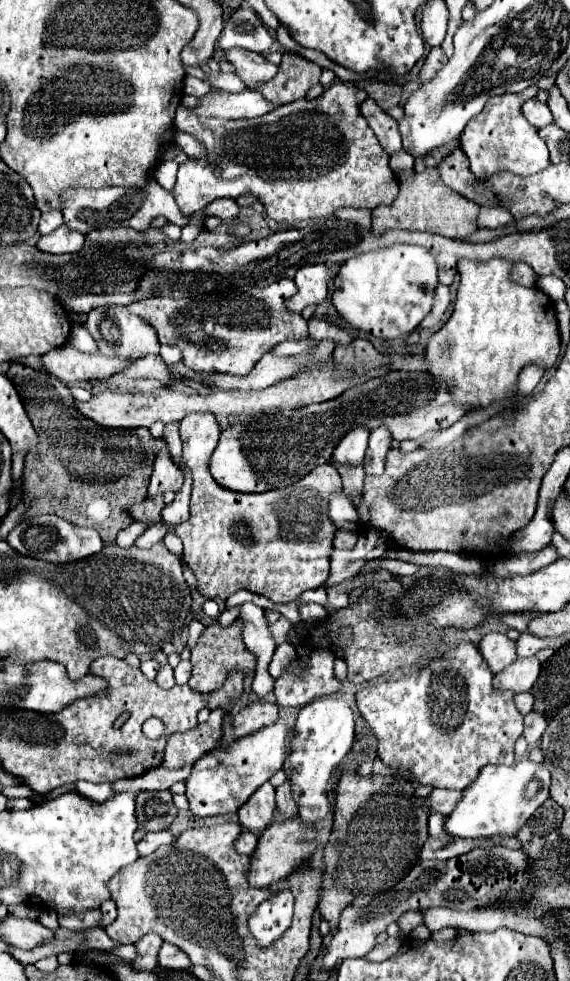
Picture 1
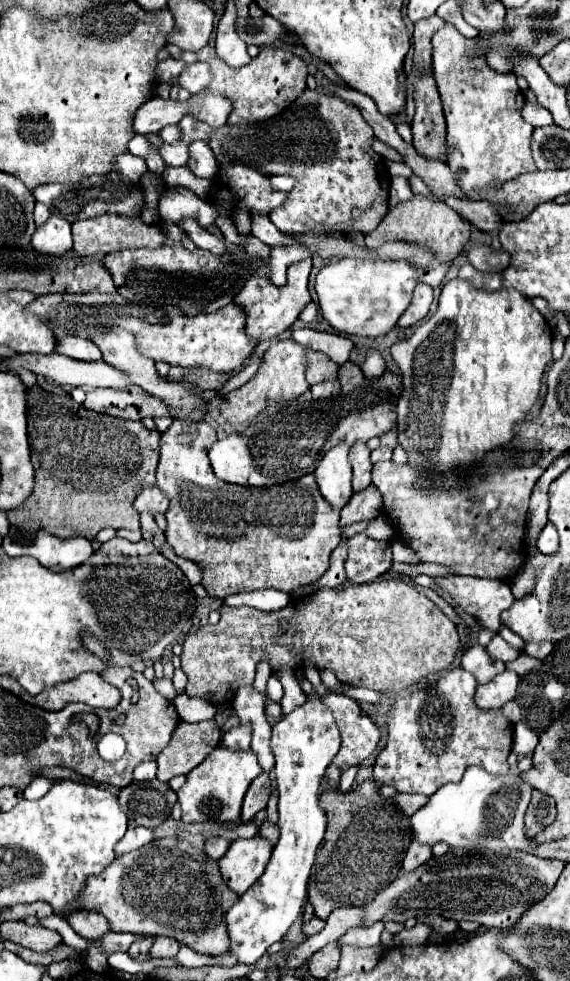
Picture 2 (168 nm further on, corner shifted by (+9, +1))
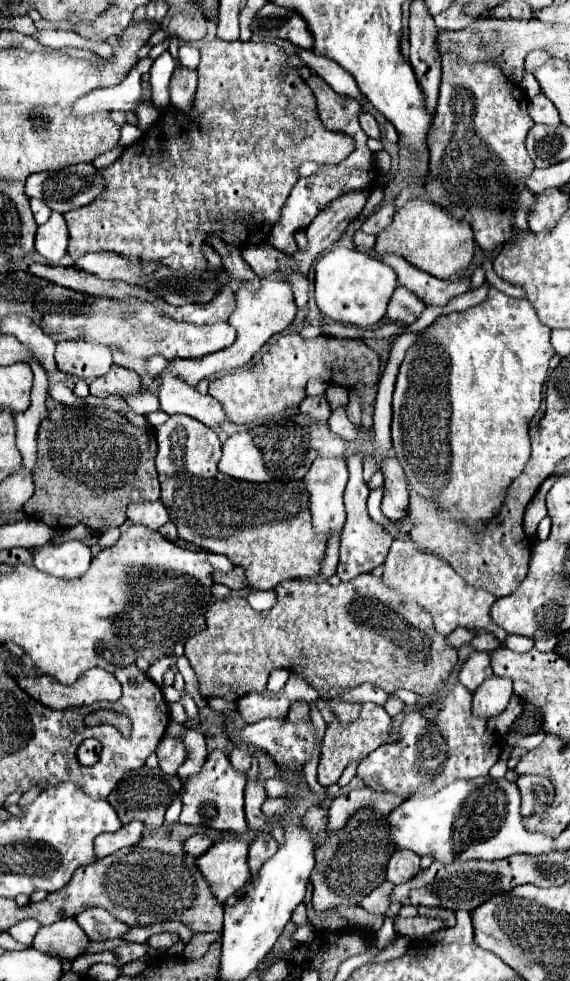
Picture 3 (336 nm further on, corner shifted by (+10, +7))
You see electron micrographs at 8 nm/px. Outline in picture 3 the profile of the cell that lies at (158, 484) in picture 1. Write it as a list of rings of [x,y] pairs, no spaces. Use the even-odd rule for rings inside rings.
[[[137,501],[127,507],[127,515],[135,525],[143,525],[151,531],[157,531],[161,525],[169,521],[169,513],[165,505],[157,501]]]

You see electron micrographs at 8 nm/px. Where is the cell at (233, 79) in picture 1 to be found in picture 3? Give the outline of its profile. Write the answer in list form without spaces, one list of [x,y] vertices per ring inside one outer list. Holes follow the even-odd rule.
[[[189,43],[181,45],[179,47],[179,63],[183,67],[187,67],[187,69],[197,69],[197,65],[199,65],[199,51],[197,51],[197,47],[193,47]]]

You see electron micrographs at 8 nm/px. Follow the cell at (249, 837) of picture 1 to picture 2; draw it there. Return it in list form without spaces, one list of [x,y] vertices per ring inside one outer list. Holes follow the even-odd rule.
[[[212,837],[208,839],[208,843],[204,845],[204,851],[212,857],[212,859],[220,859],[230,847],[230,841],[224,839],[224,837]]]

